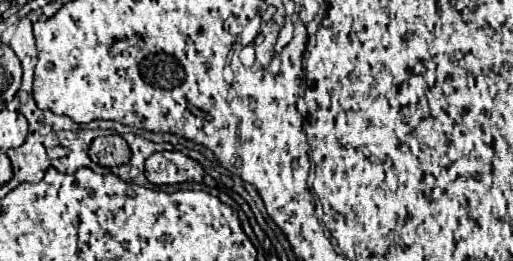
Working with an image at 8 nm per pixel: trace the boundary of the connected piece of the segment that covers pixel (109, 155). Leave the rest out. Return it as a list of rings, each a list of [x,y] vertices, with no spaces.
[[[106,135],[92,141],[88,155],[100,167],[118,167],[126,165],[132,157],[128,143],[120,135]]]

